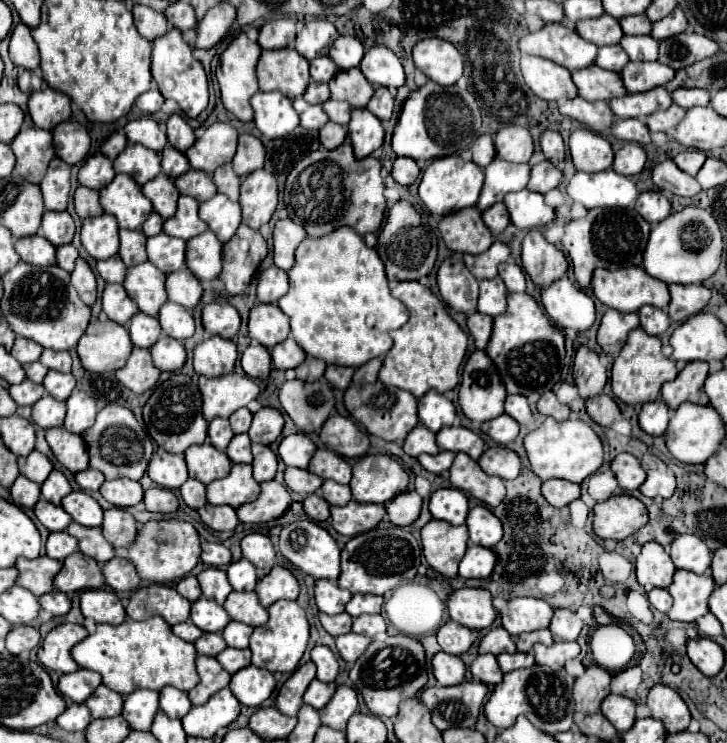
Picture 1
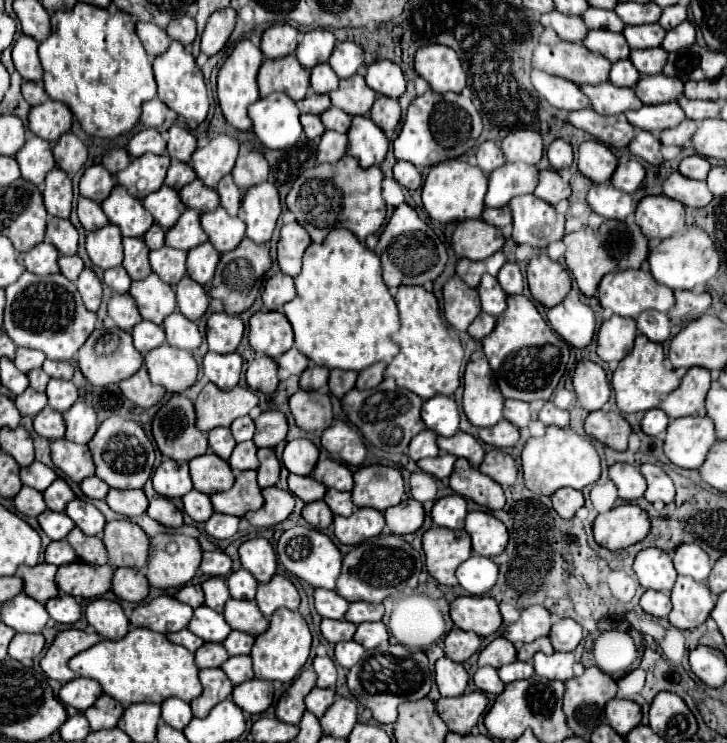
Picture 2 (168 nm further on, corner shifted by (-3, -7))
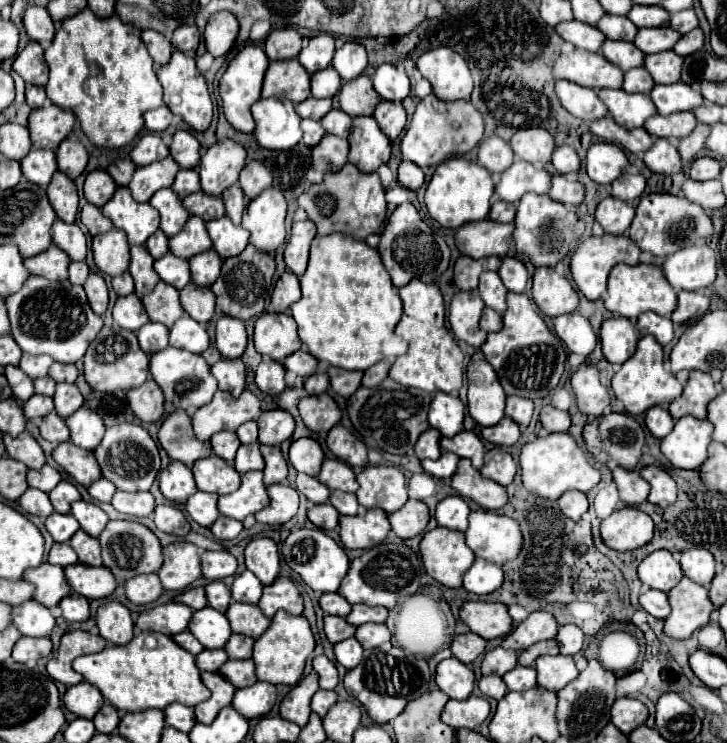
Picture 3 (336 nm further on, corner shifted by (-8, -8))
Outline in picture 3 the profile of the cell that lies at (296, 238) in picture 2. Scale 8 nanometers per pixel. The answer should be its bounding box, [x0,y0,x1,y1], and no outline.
[285,221,315,277]

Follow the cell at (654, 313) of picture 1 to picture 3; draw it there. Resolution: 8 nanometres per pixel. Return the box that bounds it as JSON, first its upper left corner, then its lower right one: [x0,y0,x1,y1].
[637,311,673,345]

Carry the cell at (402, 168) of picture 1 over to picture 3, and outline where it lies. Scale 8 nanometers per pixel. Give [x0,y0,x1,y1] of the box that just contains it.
[399,161,425,191]

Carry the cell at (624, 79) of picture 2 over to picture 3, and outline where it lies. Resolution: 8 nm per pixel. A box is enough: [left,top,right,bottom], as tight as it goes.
[623,67,655,93]

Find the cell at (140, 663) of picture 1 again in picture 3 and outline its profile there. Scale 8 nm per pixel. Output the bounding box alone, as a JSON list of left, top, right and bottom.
[73,631,209,713]

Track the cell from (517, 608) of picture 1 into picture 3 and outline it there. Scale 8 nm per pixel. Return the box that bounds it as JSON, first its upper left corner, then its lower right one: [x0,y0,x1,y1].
[503,611,557,651]

